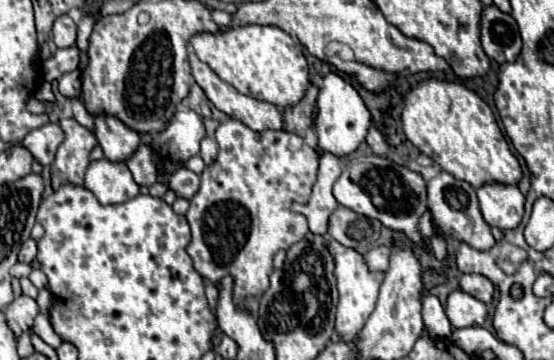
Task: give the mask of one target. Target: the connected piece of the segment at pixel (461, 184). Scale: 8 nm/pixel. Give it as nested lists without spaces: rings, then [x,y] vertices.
[[[440,172],[436,178],[432,178],[428,182],[428,210],[432,214],[436,230],[440,234],[444,234],[452,240],[464,242],[464,244],[468,244],[468,246],[472,246],[474,250],[480,250],[480,252],[486,252],[496,244],[496,240],[490,232],[490,226],[482,220],[476,190],[468,182],[456,180],[448,172]]]

